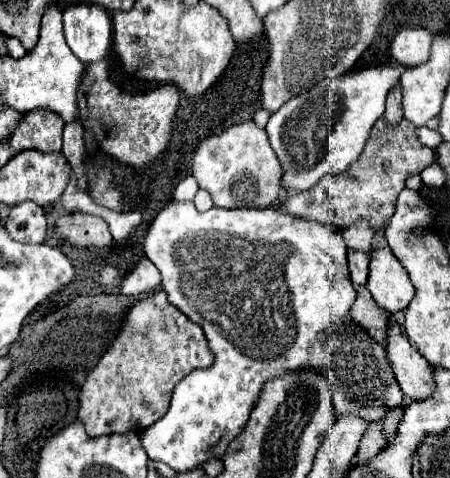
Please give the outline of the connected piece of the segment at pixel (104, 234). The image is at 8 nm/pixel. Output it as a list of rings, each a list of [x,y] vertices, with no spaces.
[[[68,214],[58,220],[58,240],[68,240],[76,246],[98,246],[104,248],[112,242],[108,224],[92,214]]]

